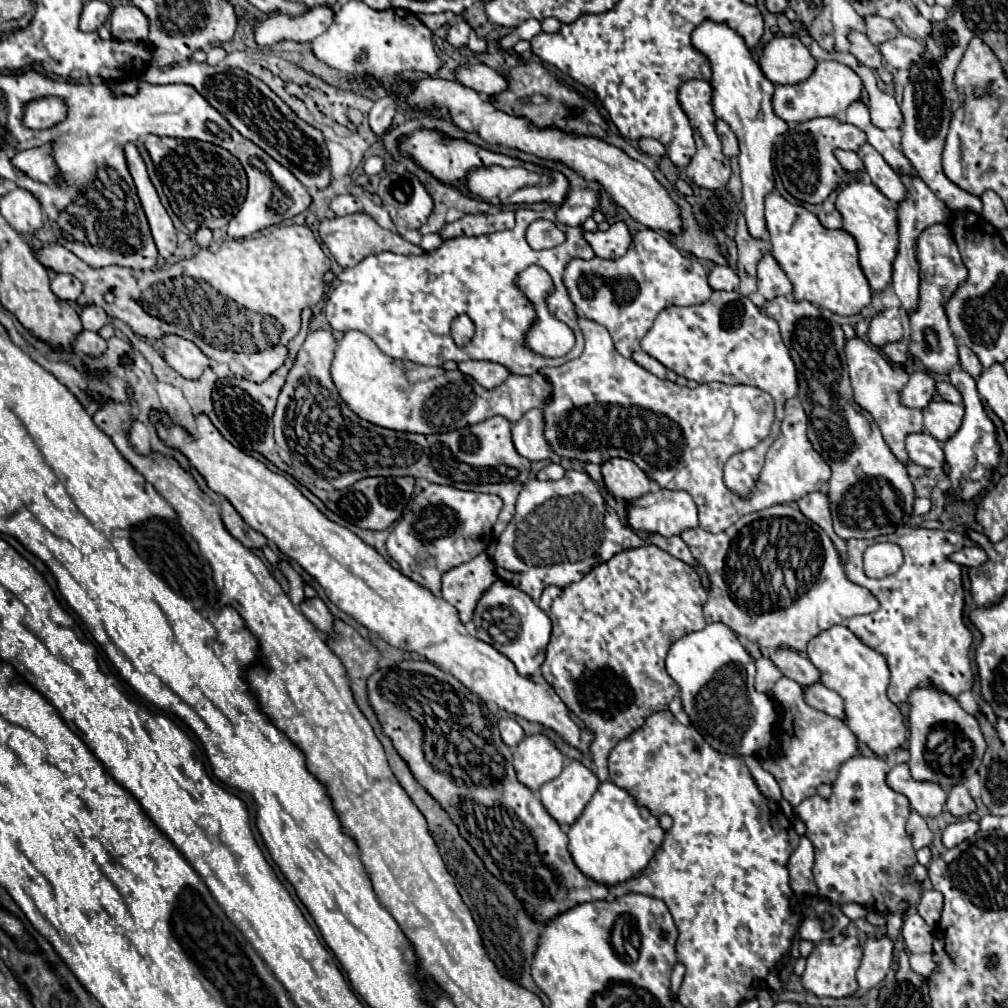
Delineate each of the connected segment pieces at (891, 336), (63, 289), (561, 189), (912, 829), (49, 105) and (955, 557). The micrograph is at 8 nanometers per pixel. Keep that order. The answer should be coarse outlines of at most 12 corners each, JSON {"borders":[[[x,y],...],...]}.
{"borders":[[[897,309],[879,311],[867,337],[875,347],[903,339]],[[57,273],[51,291],[65,301],[75,301],[83,285],[73,275]],[[569,179],[543,189],[543,201],[559,207],[569,193]],[[911,811],[907,833],[913,839],[915,851],[931,845],[927,821]],[[43,97],[25,107],[29,129],[47,129],[65,119],[59,97]],[[963,547],[949,559],[963,567],[977,567],[987,561],[981,547]]]}

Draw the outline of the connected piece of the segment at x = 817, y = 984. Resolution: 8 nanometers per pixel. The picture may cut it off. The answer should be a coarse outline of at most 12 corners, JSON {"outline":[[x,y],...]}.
{"outline":[[857,937],[817,943],[801,983],[817,997],[851,997]]}

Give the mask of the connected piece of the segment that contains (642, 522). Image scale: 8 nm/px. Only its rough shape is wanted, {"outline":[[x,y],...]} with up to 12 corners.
{"outline":[[659,489],[625,505],[633,531],[681,535],[697,527],[685,491]]}

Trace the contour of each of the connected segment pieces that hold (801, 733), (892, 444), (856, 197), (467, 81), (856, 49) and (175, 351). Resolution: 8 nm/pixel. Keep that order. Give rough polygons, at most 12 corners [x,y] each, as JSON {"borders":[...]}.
{"borders":[[[781,677],[779,751],[761,765],[793,807],[857,753],[837,717]],[[859,337],[845,345],[855,401],[893,455],[923,413],[899,403],[909,375]],[[867,181],[841,187],[837,211],[873,291],[897,255],[897,209]],[[461,65],[455,81],[489,97],[507,87],[487,65]],[[849,31],[851,55],[877,69],[885,83],[893,81],[879,49],[865,33]],[[167,333],[163,359],[183,377],[199,379],[209,367],[203,351]]]}

